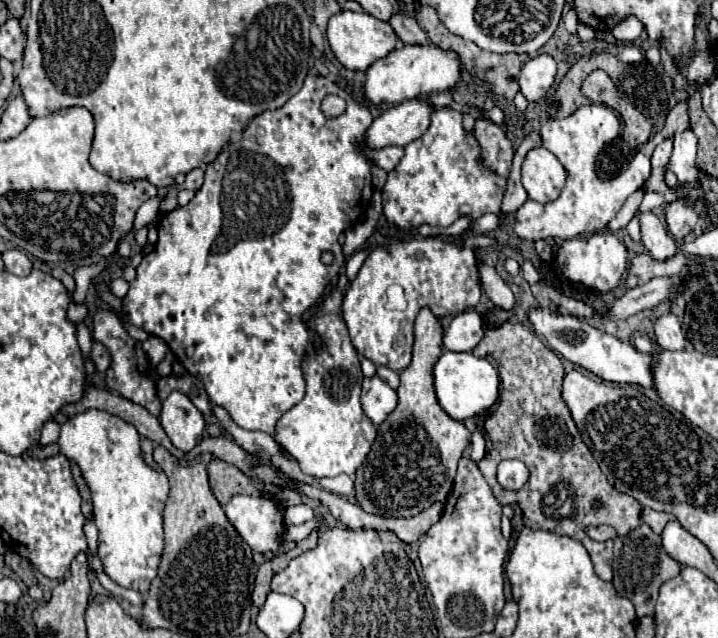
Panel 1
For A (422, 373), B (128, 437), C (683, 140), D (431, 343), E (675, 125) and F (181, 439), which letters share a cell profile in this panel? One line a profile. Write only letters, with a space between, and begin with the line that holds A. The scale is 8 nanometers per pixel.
A D
B
C
E
F

